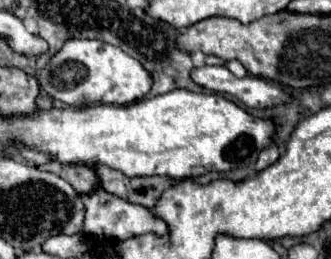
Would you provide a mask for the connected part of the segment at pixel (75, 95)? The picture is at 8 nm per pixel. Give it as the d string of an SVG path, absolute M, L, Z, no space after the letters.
M68 40L38 76L40 86L68 106L130 104L142 100L152 88L150 72L124 50L102 40Z

